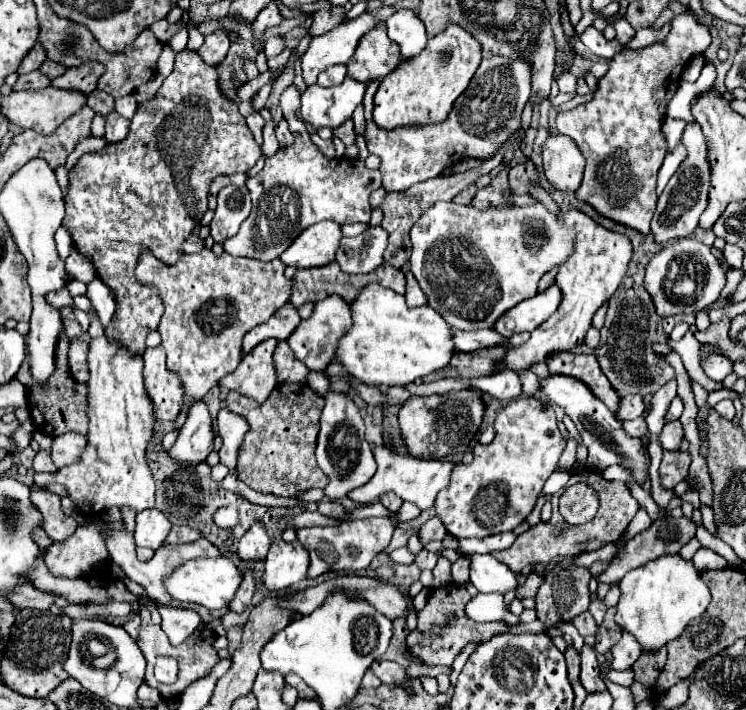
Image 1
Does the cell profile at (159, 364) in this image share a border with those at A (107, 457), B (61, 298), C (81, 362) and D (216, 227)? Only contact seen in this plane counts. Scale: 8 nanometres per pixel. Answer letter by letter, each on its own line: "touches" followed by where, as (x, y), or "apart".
A: touches (146, 390)
B: apart
C: apart
D: apart

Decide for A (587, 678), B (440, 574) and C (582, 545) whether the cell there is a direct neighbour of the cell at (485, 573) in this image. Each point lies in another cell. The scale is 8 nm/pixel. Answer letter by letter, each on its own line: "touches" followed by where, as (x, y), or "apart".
A: apart
B: apart
C: touches (504, 563)

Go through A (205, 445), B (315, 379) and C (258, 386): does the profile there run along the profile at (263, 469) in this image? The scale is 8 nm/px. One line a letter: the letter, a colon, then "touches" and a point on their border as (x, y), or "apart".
A: apart
B: touches (314, 390)
C: touches (252, 398)

